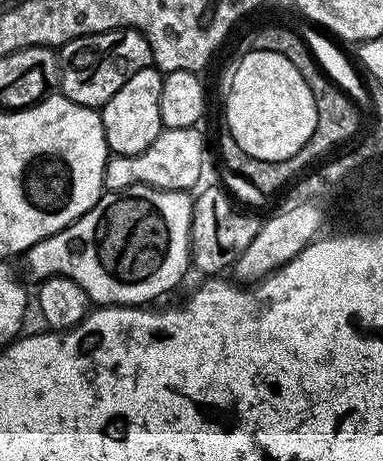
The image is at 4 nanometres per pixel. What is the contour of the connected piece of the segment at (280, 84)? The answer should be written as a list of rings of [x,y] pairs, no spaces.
[[[245,51],[239,56],[240,64],[228,83],[228,100],[224,103],[224,115],[228,118],[226,129],[238,141],[238,145],[250,157],[258,157],[263,163],[273,163],[294,157],[310,141],[310,137],[316,128],[316,102],[310,93],[310,85],[282,57],[282,53],[270,53],[269,51]]]

